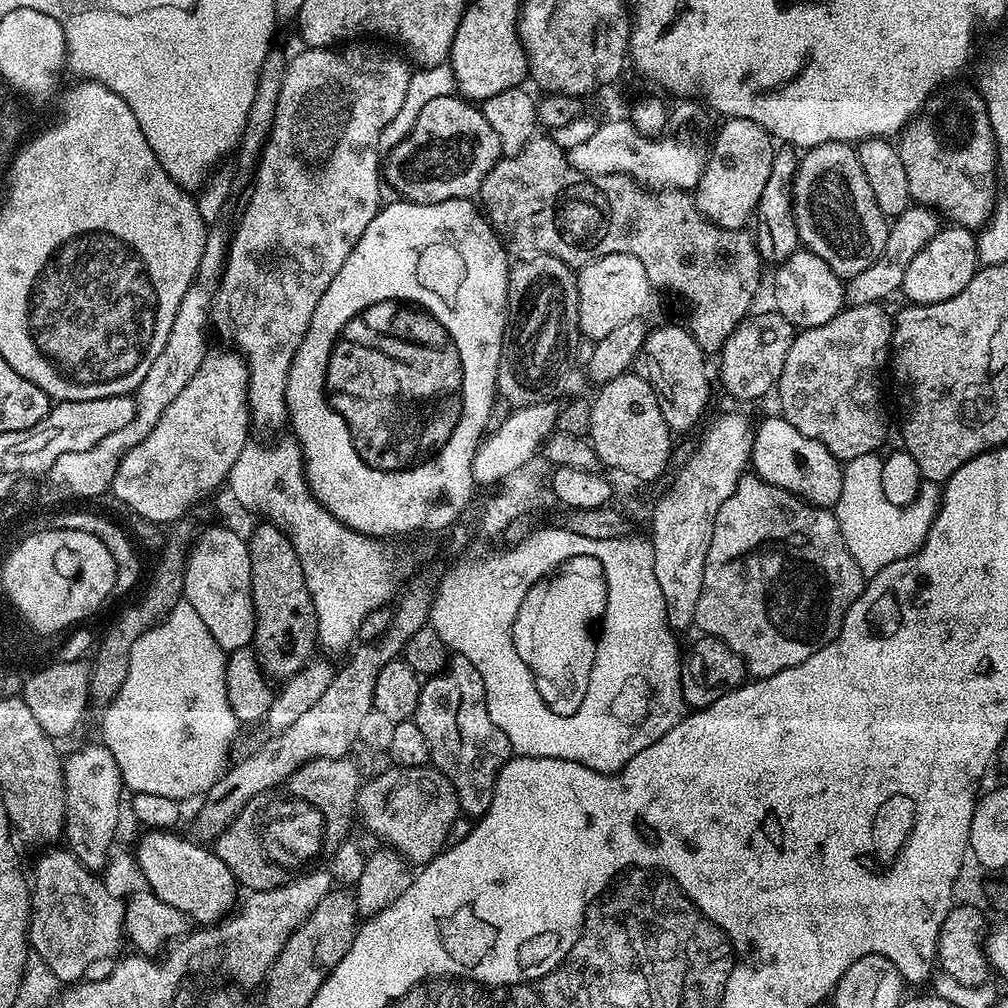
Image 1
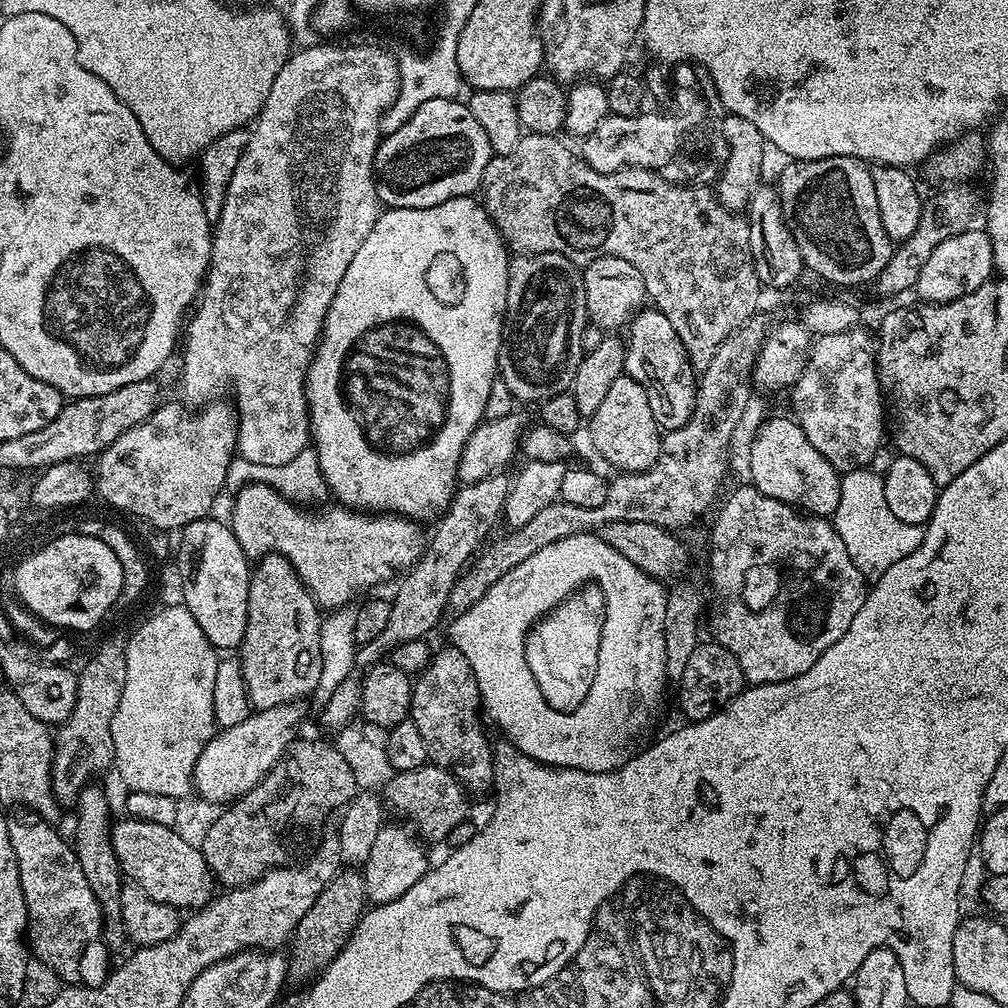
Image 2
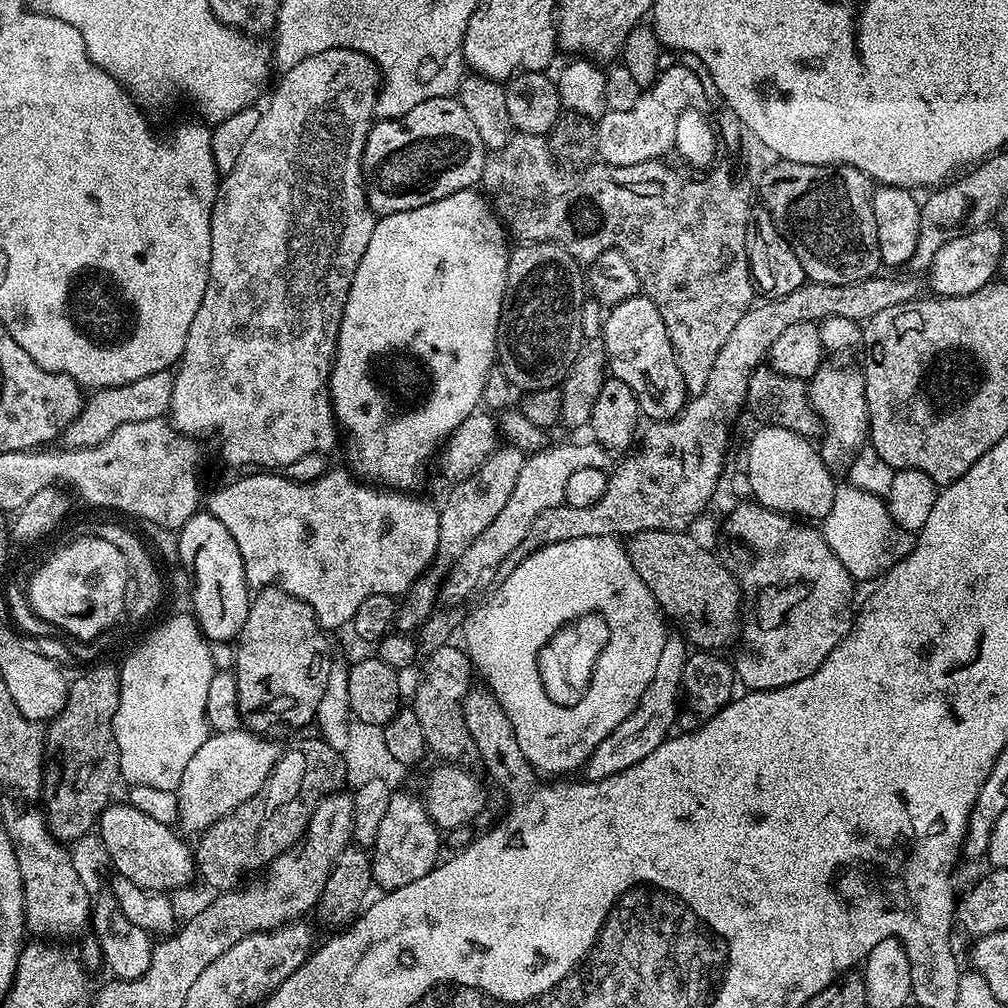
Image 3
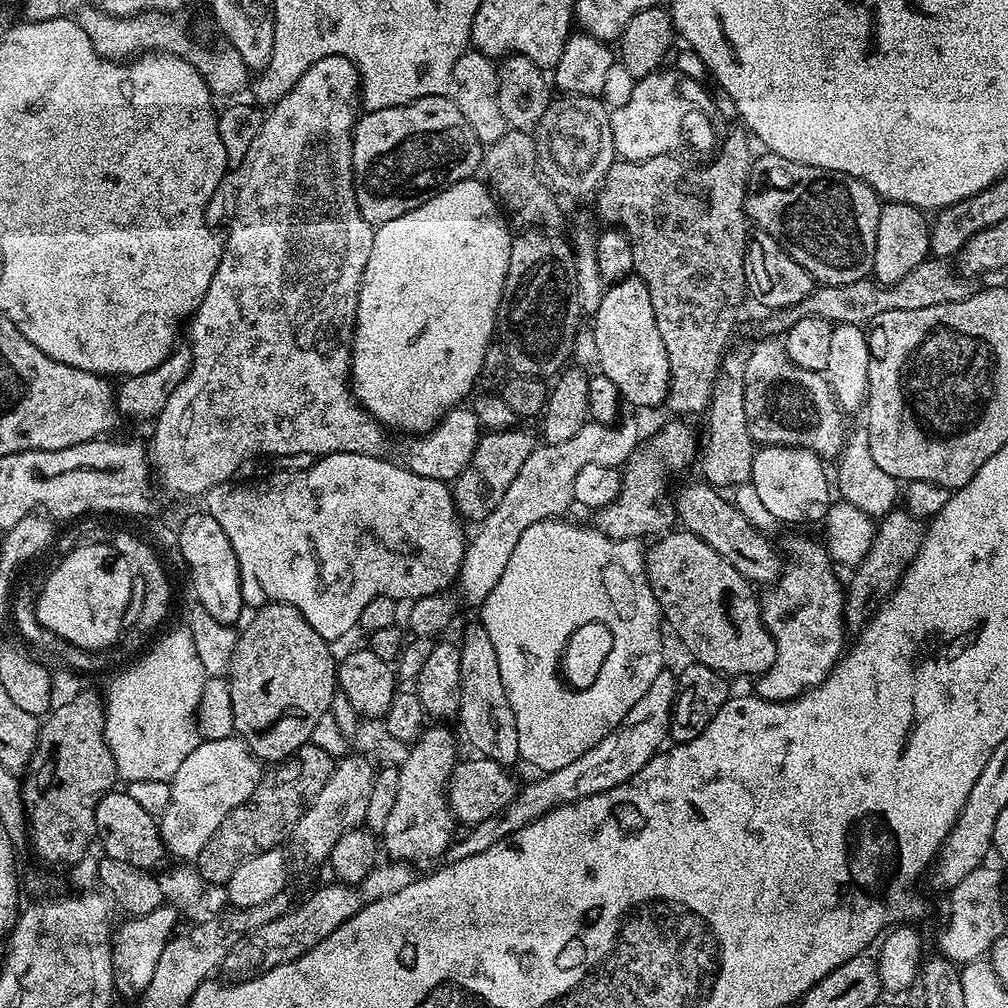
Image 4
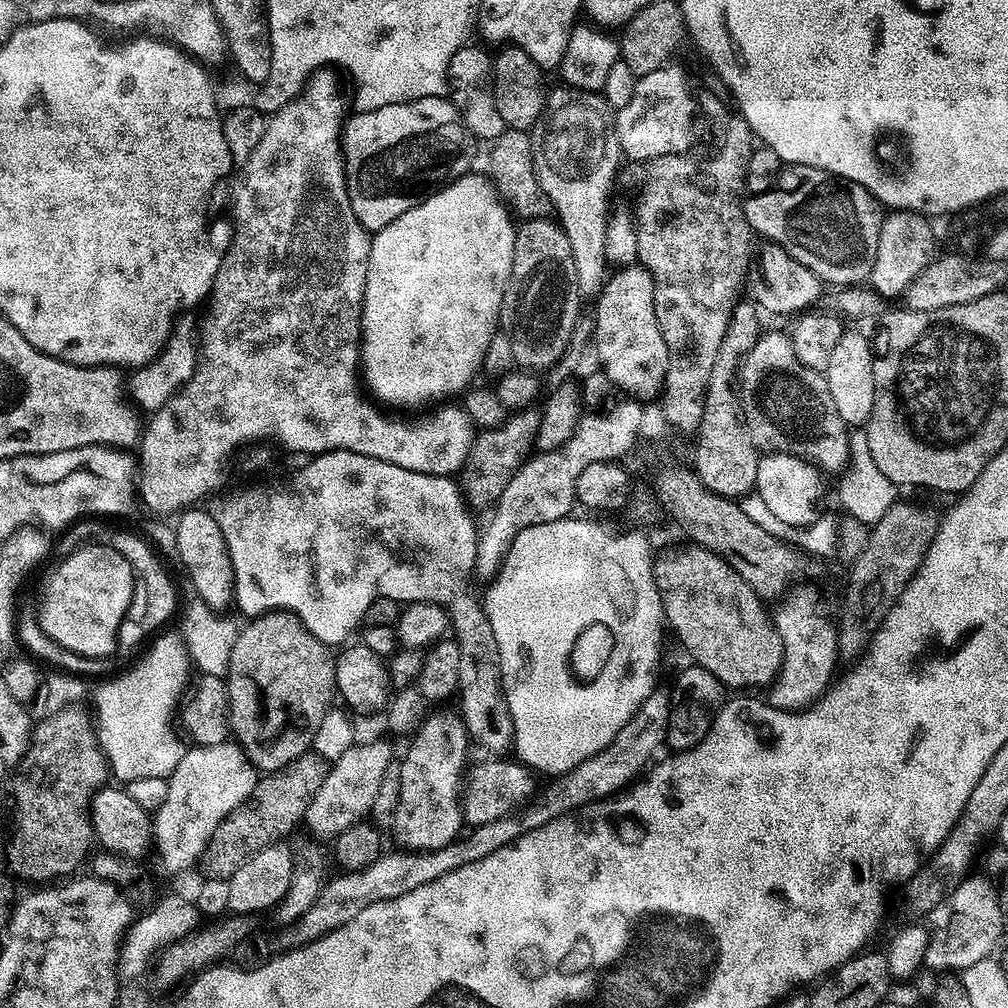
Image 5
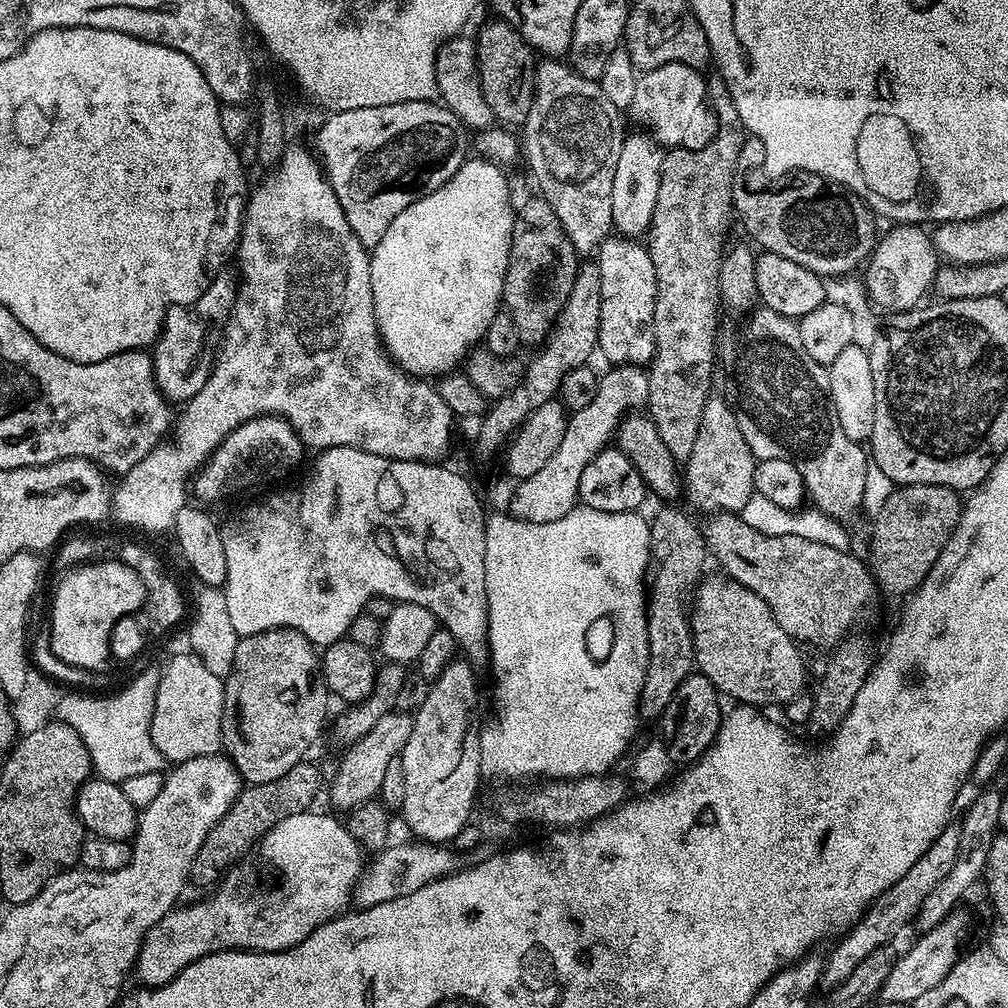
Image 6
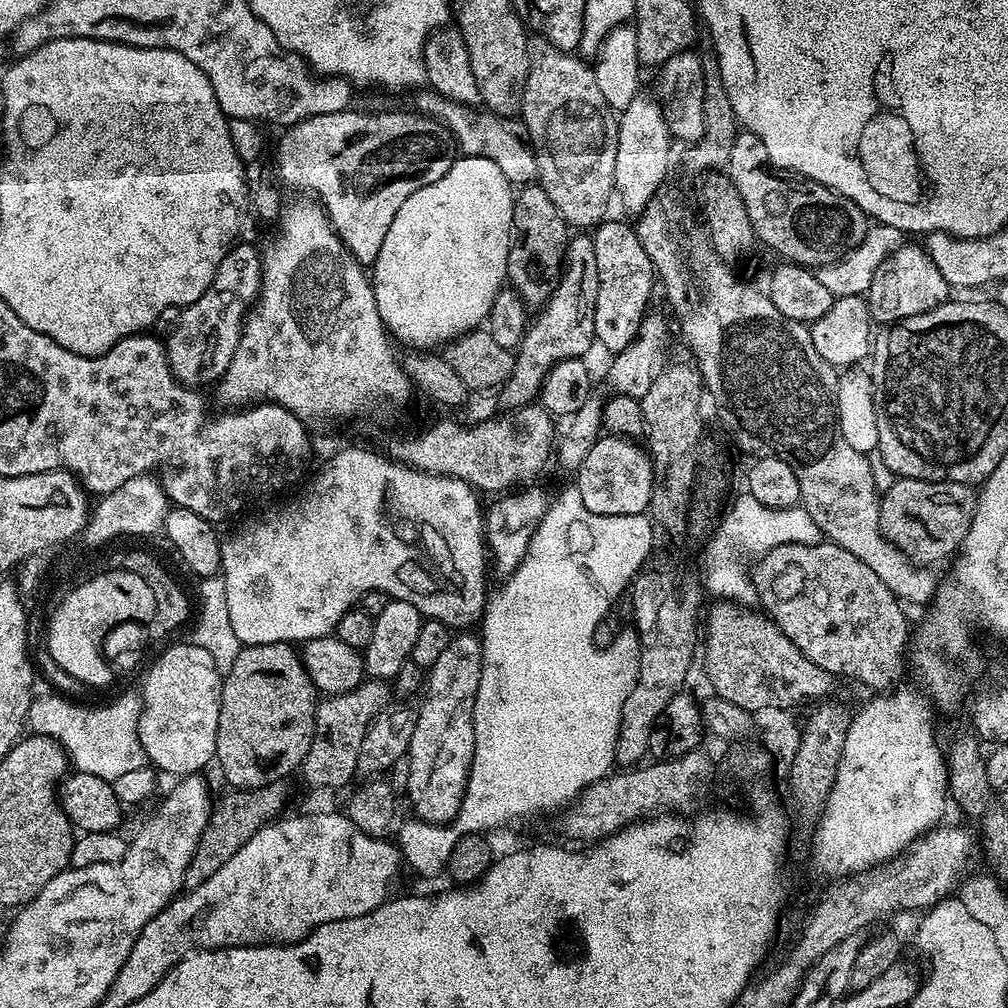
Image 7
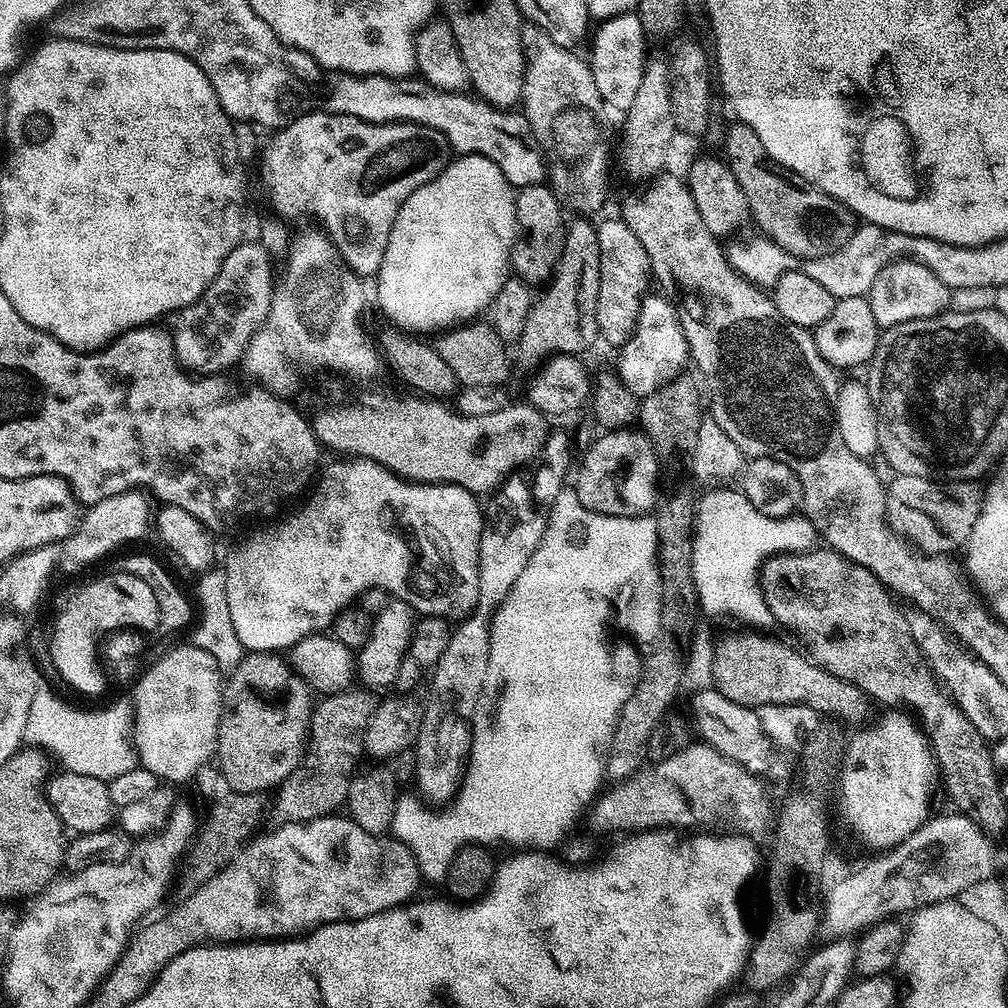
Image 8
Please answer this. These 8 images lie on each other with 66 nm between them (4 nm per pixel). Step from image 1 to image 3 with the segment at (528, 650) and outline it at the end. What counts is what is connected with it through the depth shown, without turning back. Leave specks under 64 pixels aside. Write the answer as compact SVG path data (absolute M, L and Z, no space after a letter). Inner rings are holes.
M587 612L559 628L540 648L538 670L546 694L556 704L577 704L586 694L596 663L608 641L608 623L604 617Z

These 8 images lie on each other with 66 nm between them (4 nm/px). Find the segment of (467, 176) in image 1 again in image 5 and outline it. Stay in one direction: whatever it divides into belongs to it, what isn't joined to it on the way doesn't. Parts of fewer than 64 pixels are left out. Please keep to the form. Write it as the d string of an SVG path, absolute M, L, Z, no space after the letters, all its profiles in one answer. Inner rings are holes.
M444 96L418 98L394 106L382 106L382 110L356 112L344 121L340 137L340 150L344 158L344 181L348 184L350 206L358 222L370 234L381 232L394 218L406 214L459 176L469 175L472 164L474 137L462 122L451 99Z

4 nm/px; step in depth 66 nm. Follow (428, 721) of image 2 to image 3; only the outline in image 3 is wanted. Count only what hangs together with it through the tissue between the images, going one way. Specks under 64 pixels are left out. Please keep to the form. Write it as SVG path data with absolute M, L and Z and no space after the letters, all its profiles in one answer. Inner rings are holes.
M450 642L423 661L424 669L420 672L420 681L416 684L416 697L410 701L412 711L418 714L418 722L422 725L424 742L429 753L441 756L441 761L461 766L472 766L480 760L478 746L466 726L464 717L464 700L473 687L472 661L468 659L463 647Z

